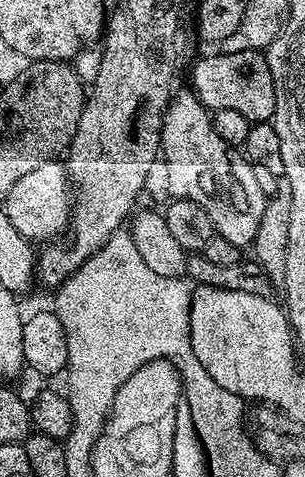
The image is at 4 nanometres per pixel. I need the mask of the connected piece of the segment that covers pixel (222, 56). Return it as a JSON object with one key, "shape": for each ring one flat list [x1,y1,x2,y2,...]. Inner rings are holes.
{"shape":[[247,49,225,53,216,51,213,57,204,57,192,69,191,92,209,111,225,109,246,115,249,123,271,121,276,106,274,75,270,75,268,58,261,50]]}

